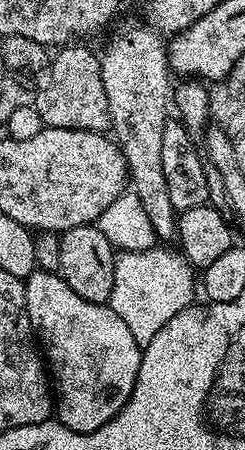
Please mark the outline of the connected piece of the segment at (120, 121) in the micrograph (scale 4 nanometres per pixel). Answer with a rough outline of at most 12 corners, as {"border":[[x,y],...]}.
{"border":[[127,25],[101,57],[110,132],[160,242],[177,233],[161,139],[167,45]]}

